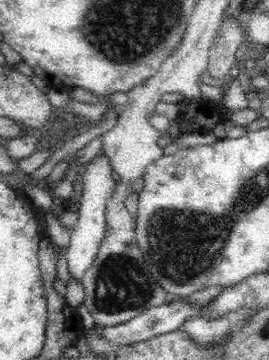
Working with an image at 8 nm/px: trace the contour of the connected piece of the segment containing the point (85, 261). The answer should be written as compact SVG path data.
M104 156L94 160L88 168L82 167L79 176L84 176L84 192L82 192L82 200L80 200L82 204L80 204L80 210L77 210L80 220L77 220L73 226L68 247L63 250L63 253L66 257L69 277L76 283L80 283L83 289L84 275L95 261L105 235L106 200L114 190L114 178L112 178L112 166L108 164L108 158L104 158Z

